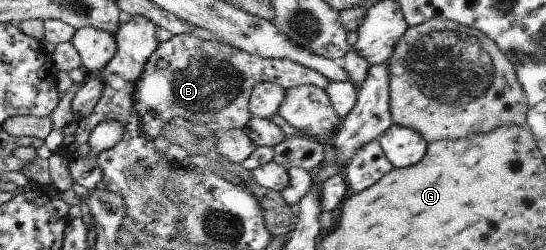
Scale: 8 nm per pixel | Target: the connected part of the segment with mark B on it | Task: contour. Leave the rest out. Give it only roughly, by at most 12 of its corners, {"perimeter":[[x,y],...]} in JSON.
{"perimeter":[[188,32],[158,43],[132,104],[150,138],[176,116],[244,128],[260,82],[325,76]]}

